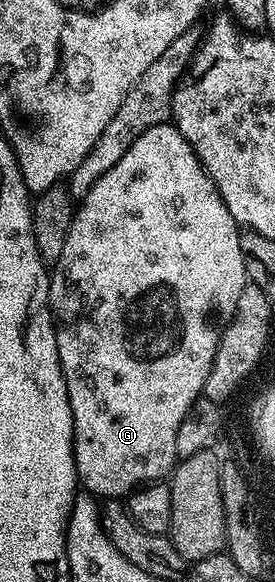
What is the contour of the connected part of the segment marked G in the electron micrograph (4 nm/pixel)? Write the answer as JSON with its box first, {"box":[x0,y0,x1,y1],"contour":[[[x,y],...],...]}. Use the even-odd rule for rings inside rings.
{"box":[49,121,247,499],"contour":[[[168,121],[147,128],[147,132],[143,132],[143,136],[139,136],[135,144],[127,148],[127,152],[123,152],[119,162],[107,168],[107,172],[103,172],[103,176],[99,176],[99,180],[95,180],[84,198],[80,199],[73,215],[73,223],[67,232],[67,241],[63,244],[63,253],[51,270],[49,305],[53,307],[61,371],[67,384],[67,400],[71,404],[77,481],[98,499],[124,499],[134,490],[164,479],[178,461],[175,436],[179,436],[179,424],[183,424],[183,416],[187,416],[189,409],[202,397],[207,372],[211,372],[222,329],[233,318],[239,304],[239,292],[243,292],[247,285],[241,235],[237,221],[233,219],[231,212],[227,212],[223,196],[219,196],[211,176],[195,156],[191,144],[187,144],[176,125]]]}

